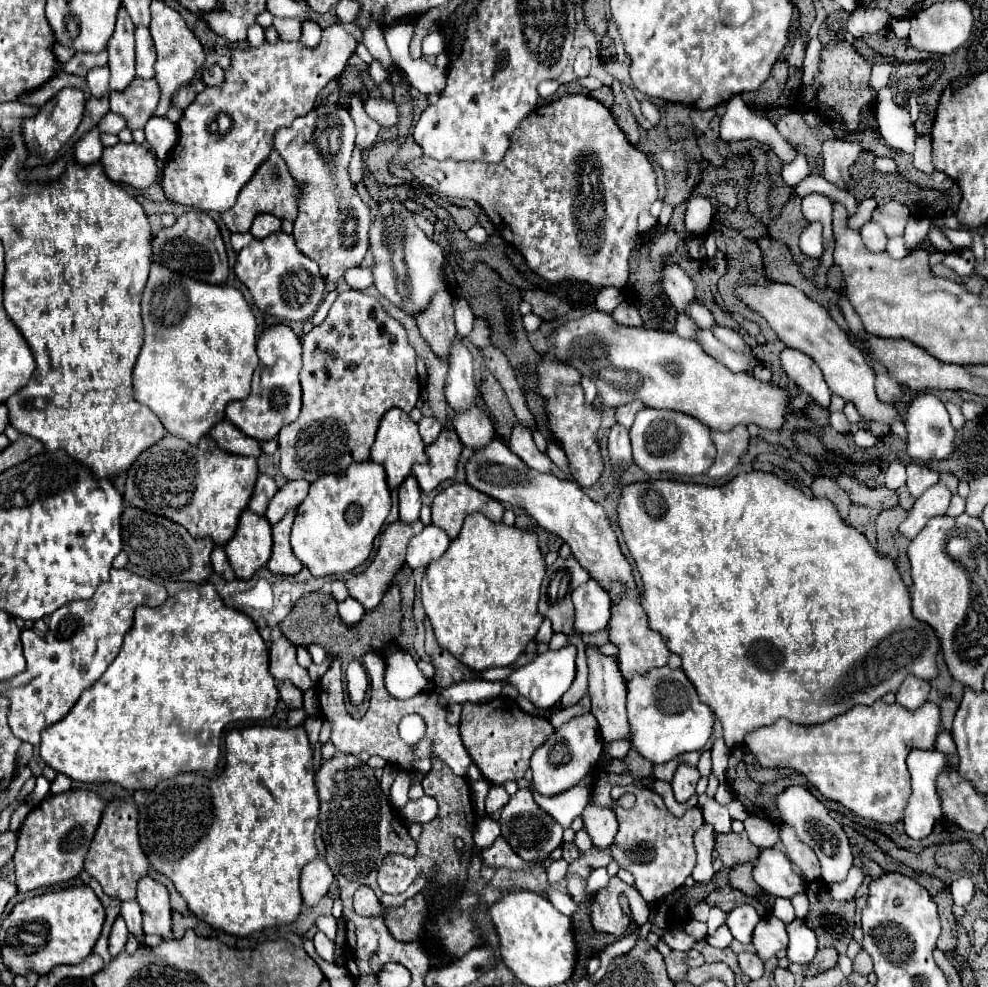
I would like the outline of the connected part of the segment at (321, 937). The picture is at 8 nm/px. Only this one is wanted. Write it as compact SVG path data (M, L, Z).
M316 933L314 935L314 947L316 947L316 953L324 959L324 961L328 961L328 963L334 963L336 961L336 945L324 935L324 933Z

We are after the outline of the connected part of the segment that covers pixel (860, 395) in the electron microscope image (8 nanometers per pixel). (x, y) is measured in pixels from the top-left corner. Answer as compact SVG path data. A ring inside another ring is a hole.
M772 283L770 287L762 287L762 291L754 291L754 287L760 287L760 285L746 285L736 289L736 293L752 311L764 315L764 319L778 333L780 341L786 347L798 349L816 361L834 395L840 395L848 403L854 403L858 413L866 421L892 425L894 421L904 419L904 413L896 405L898 401L882 403L876 397L876 375L872 365L866 361L864 351L858 349L848 339L848 335L838 327L838 323L830 317L830 313L820 303L816 303L796 287L782 285L782 283ZM762 295L766 295L766 299L762 299ZM750 299L758 299L758 303L750 303Z

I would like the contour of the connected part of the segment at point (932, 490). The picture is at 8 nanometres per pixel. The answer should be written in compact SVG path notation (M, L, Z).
M938 483L938 485L932 485L924 491L924 495L920 495L912 509L908 511L908 517L900 523L900 533L912 541L920 529L928 523L930 517L934 515L940 515L940 513L946 513L948 509L948 503L950 503L950 497L952 493L948 491L948 487L944 483Z

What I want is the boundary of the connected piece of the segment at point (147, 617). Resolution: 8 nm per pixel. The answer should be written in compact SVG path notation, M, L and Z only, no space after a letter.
M206 583L196 589L180 591L172 597L168 597L160 607L148 607L148 605L136 607L134 627L126 633L118 657L108 667L108 671L98 679L98 683L94 683L94 687L88 687L86 691L82 691L78 703L70 709L70 713L62 721L58 721L42 731L40 755L46 761L46 765L50 765L54 771L68 775L70 779L76 779L76 781L84 781L84 783L112 781L112 783L118 783L120 787L130 789L130 791L150 789L150 787L156 787L156 783L170 779L184 771L214 771L218 767L218 759L220 759L220 735L222 735L224 727L230 721L268 719L268 717L272 717L276 703L278 703L278 687L276 687L274 677L268 671L268 649L266 649L266 643L260 637L254 621L248 615L244 615L242 611L226 607L222 603L222 599L218 597L218 593L214 591L214 587L210 583Z

